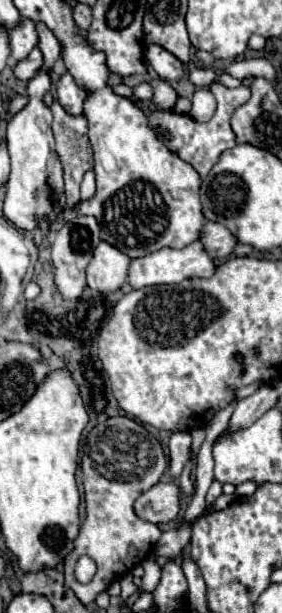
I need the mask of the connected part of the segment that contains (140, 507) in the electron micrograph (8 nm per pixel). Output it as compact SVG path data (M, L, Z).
M166 474L135 501L135 513L149 523L171 523L179 515L179 487Z

